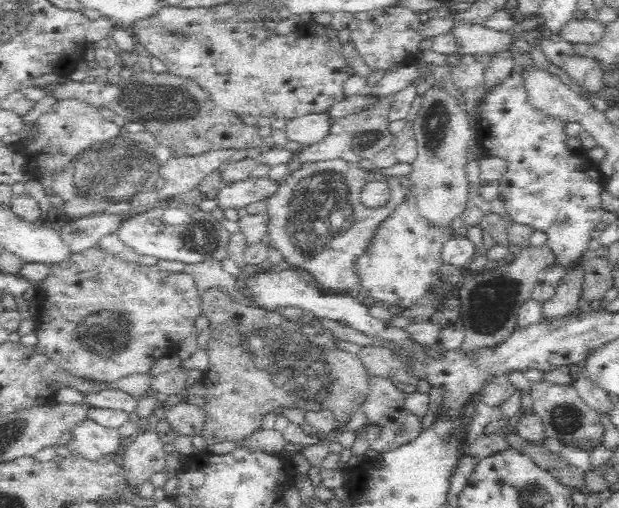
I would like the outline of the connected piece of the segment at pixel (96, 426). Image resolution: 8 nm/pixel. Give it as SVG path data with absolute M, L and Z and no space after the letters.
M89 417L72 430L73 439L66 445L69 450L89 460L97 460L115 452L121 444L121 435L116 428L101 425Z

